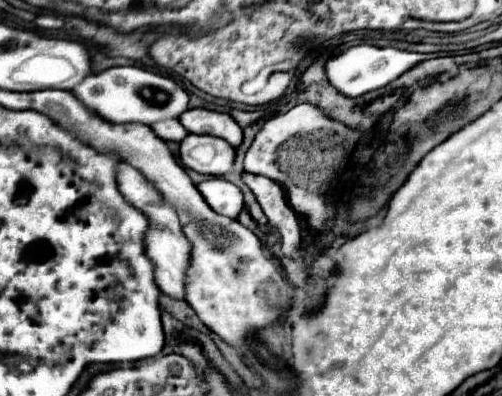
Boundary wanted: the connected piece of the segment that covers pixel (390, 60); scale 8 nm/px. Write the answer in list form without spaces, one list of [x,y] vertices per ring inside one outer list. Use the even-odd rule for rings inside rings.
[[[359,44],[337,56],[331,56],[325,64],[325,74],[327,74],[327,80],[331,82],[331,86],[335,86],[335,90],[339,90],[339,94],[343,94],[347,98],[357,98],[369,90],[387,86],[389,82],[399,78],[405,70],[409,70],[415,64],[429,60],[433,56],[435,54],[417,54],[417,52],[407,52],[407,50],[399,50],[399,48],[377,48],[377,46],[369,46],[369,44]]]

